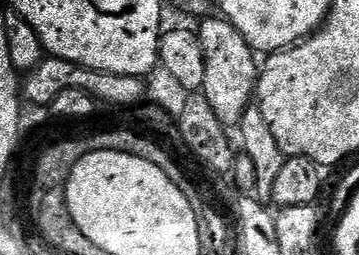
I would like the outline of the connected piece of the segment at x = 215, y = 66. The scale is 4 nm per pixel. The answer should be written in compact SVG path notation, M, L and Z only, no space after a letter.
M206 18L197 25L196 31L204 46L204 86L201 95L208 98L208 106L216 110L216 118L227 126L241 125L244 114L255 103L260 75L260 60L248 46L244 34L225 18Z

